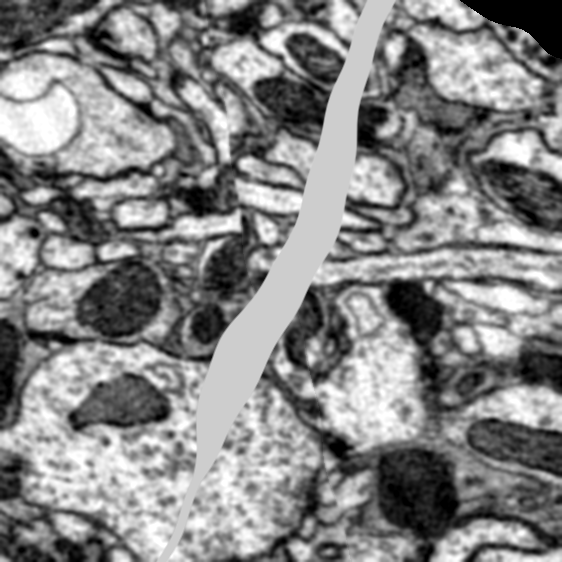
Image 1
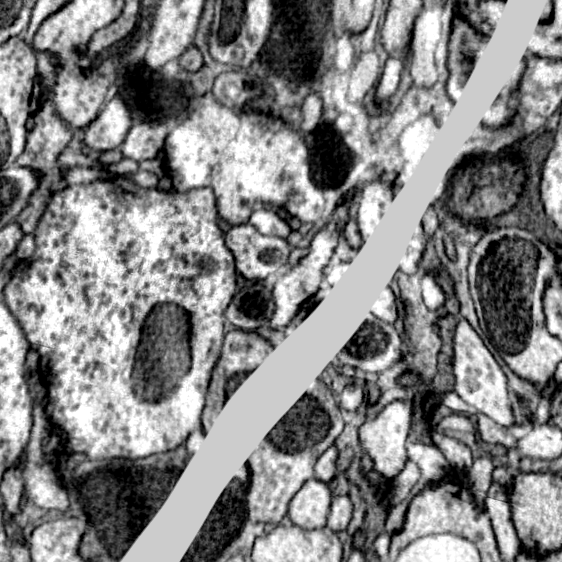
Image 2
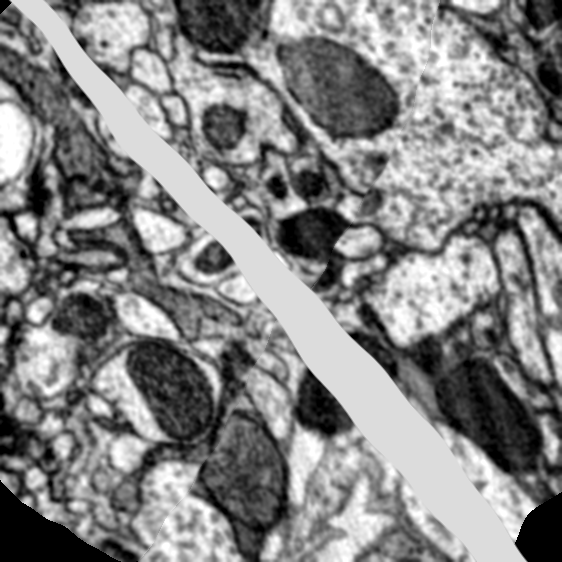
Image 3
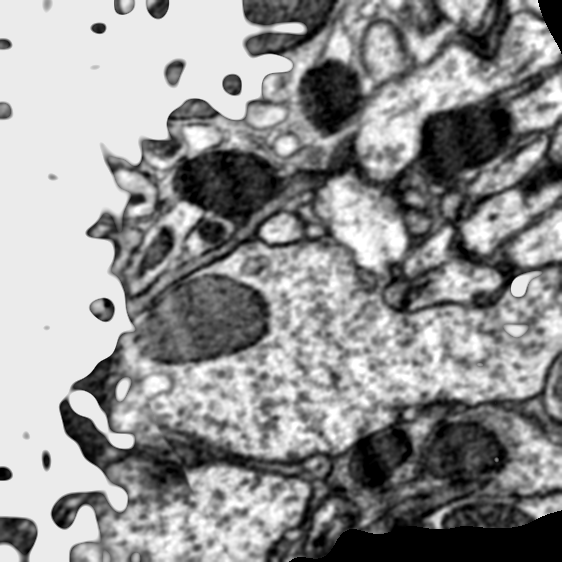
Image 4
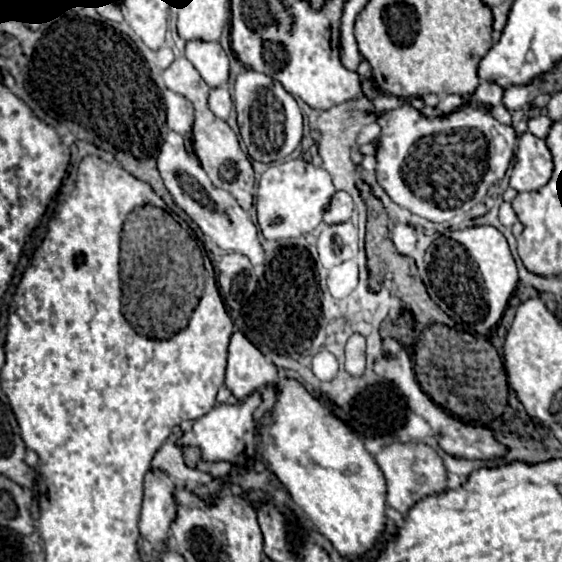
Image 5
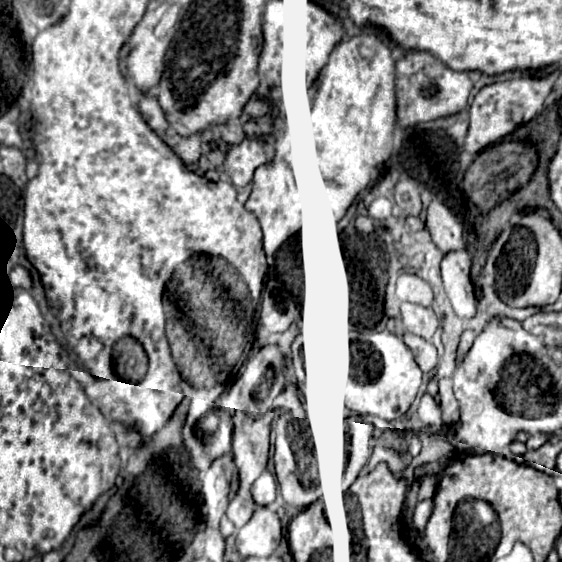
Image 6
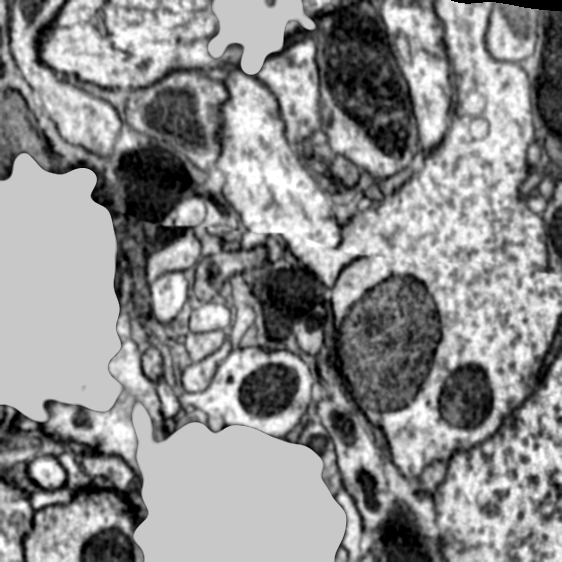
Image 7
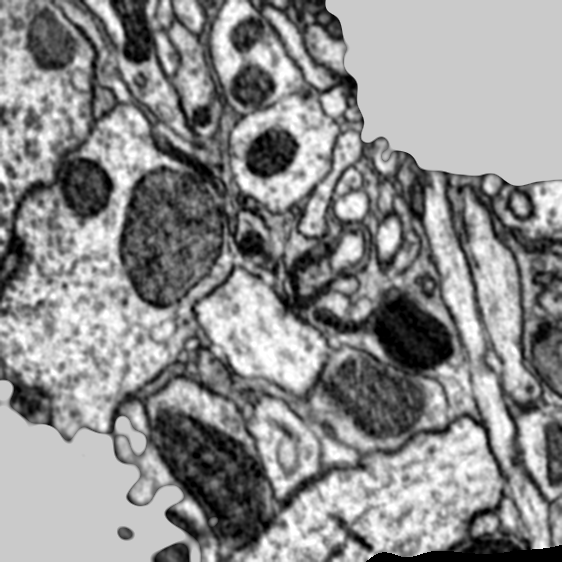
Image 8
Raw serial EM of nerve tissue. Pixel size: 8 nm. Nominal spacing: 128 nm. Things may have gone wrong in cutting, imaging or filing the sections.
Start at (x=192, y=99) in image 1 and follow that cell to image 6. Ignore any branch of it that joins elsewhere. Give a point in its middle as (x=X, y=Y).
(x=455, y=268)

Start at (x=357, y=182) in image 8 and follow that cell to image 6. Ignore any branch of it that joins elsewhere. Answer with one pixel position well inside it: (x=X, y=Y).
(x=420, y=320)

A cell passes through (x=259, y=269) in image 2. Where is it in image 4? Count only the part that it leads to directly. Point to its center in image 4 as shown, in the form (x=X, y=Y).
(x=283, y=229)

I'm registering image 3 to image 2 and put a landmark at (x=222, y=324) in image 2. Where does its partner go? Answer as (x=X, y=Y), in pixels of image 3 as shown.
(x=312, y=142)

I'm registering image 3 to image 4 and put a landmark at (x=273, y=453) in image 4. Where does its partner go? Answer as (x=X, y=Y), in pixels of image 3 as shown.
(x=460, y=35)

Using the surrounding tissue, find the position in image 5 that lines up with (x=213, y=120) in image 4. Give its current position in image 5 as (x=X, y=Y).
(x=350, y=292)

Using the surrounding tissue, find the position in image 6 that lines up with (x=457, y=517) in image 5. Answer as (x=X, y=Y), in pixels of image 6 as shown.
(x=473, y=38)

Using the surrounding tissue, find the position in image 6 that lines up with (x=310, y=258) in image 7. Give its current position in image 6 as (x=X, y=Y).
(x=293, y=228)

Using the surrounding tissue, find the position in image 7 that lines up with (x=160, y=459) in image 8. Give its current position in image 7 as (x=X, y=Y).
(x=414, y=113)

